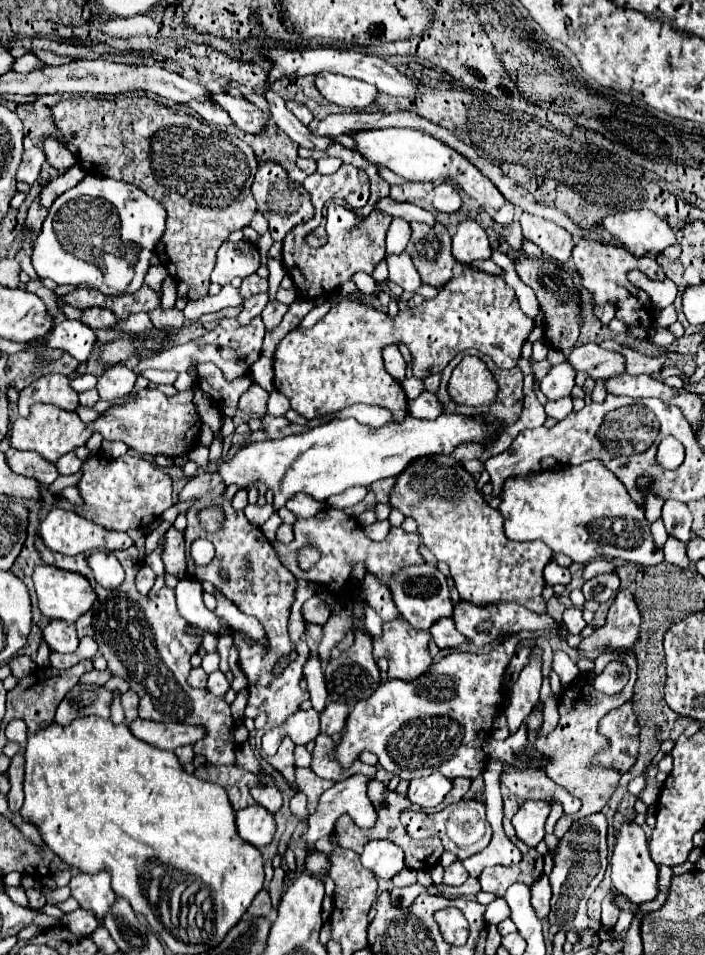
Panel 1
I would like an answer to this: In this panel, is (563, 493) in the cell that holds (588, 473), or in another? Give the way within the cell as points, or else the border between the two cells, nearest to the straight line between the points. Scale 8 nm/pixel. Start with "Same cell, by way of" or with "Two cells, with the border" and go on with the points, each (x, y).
Same cell, by way of (576, 481)

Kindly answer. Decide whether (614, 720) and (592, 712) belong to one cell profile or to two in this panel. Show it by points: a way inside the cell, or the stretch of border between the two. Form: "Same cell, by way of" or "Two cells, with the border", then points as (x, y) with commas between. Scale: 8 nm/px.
Two cells, with the border (594, 755), (600, 750), (605, 749), (608, 745), (607, 738), (598, 732), (598, 722), (611, 710), (631, 701)

